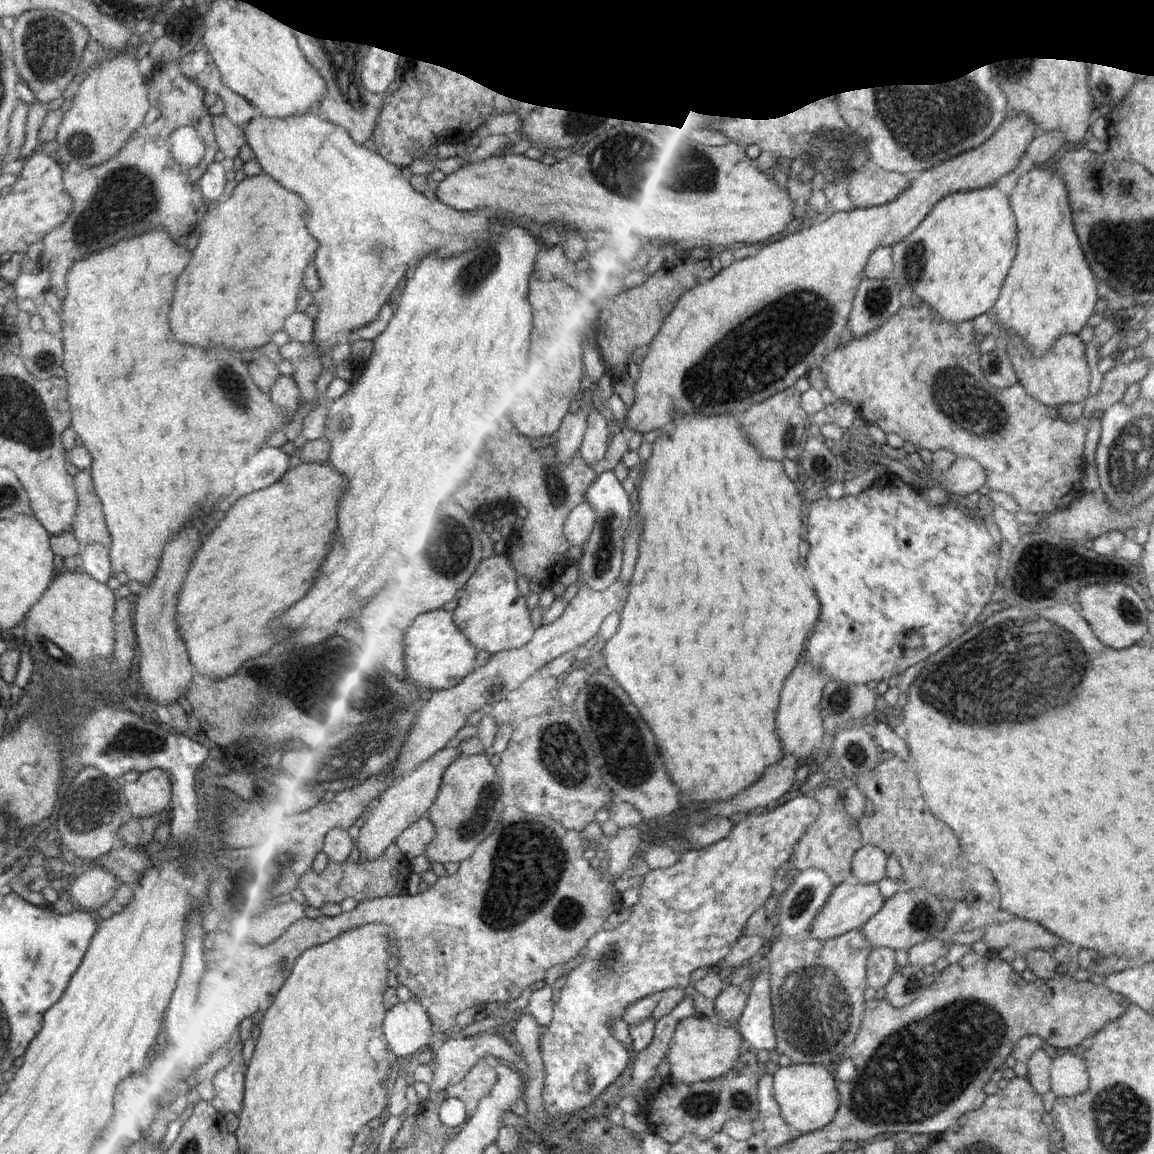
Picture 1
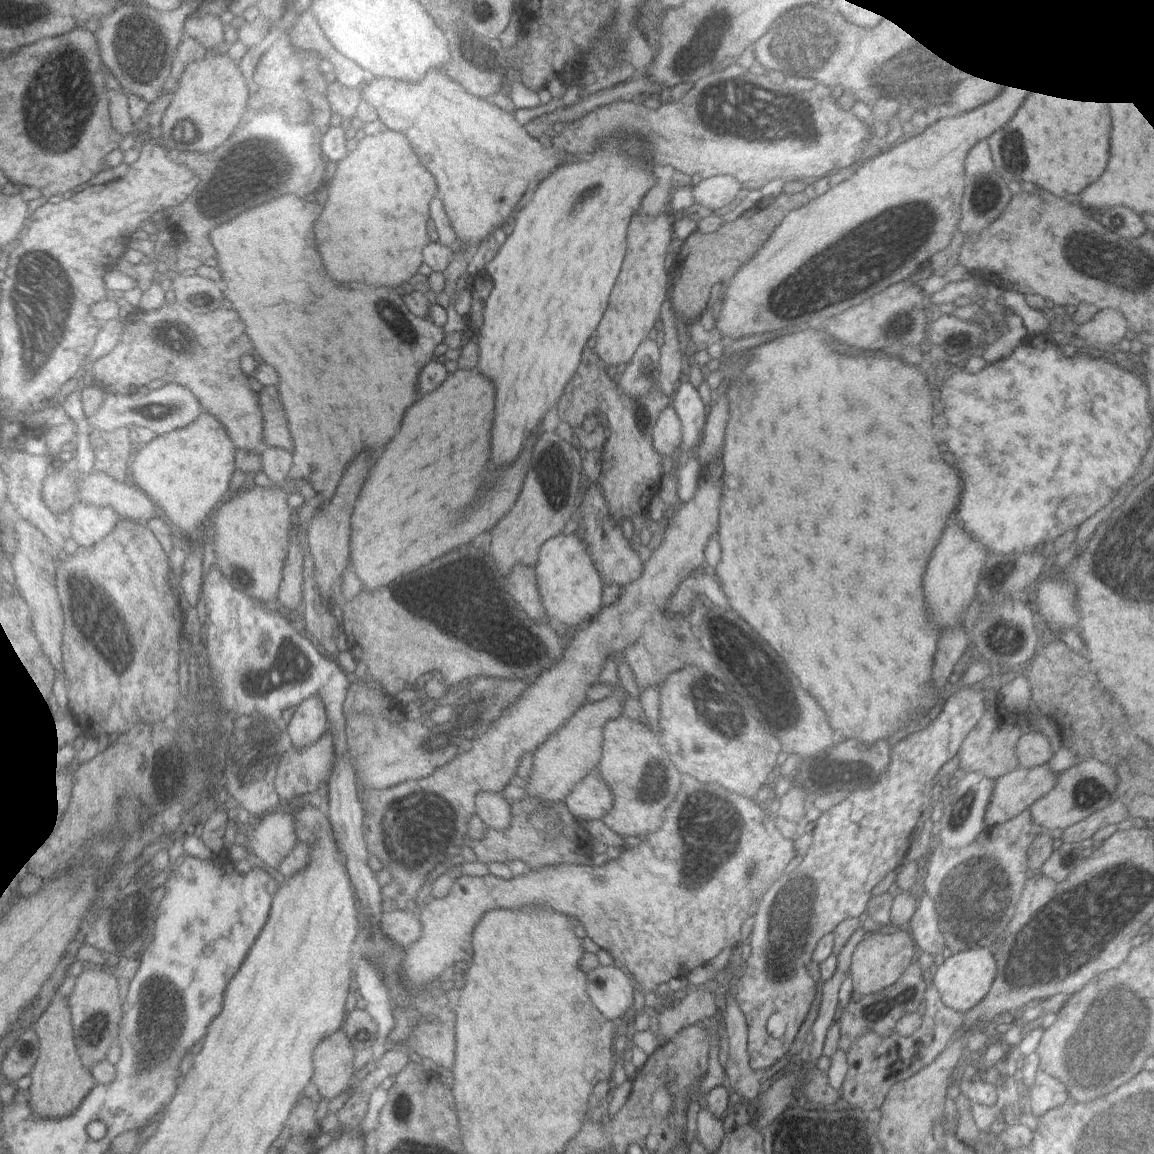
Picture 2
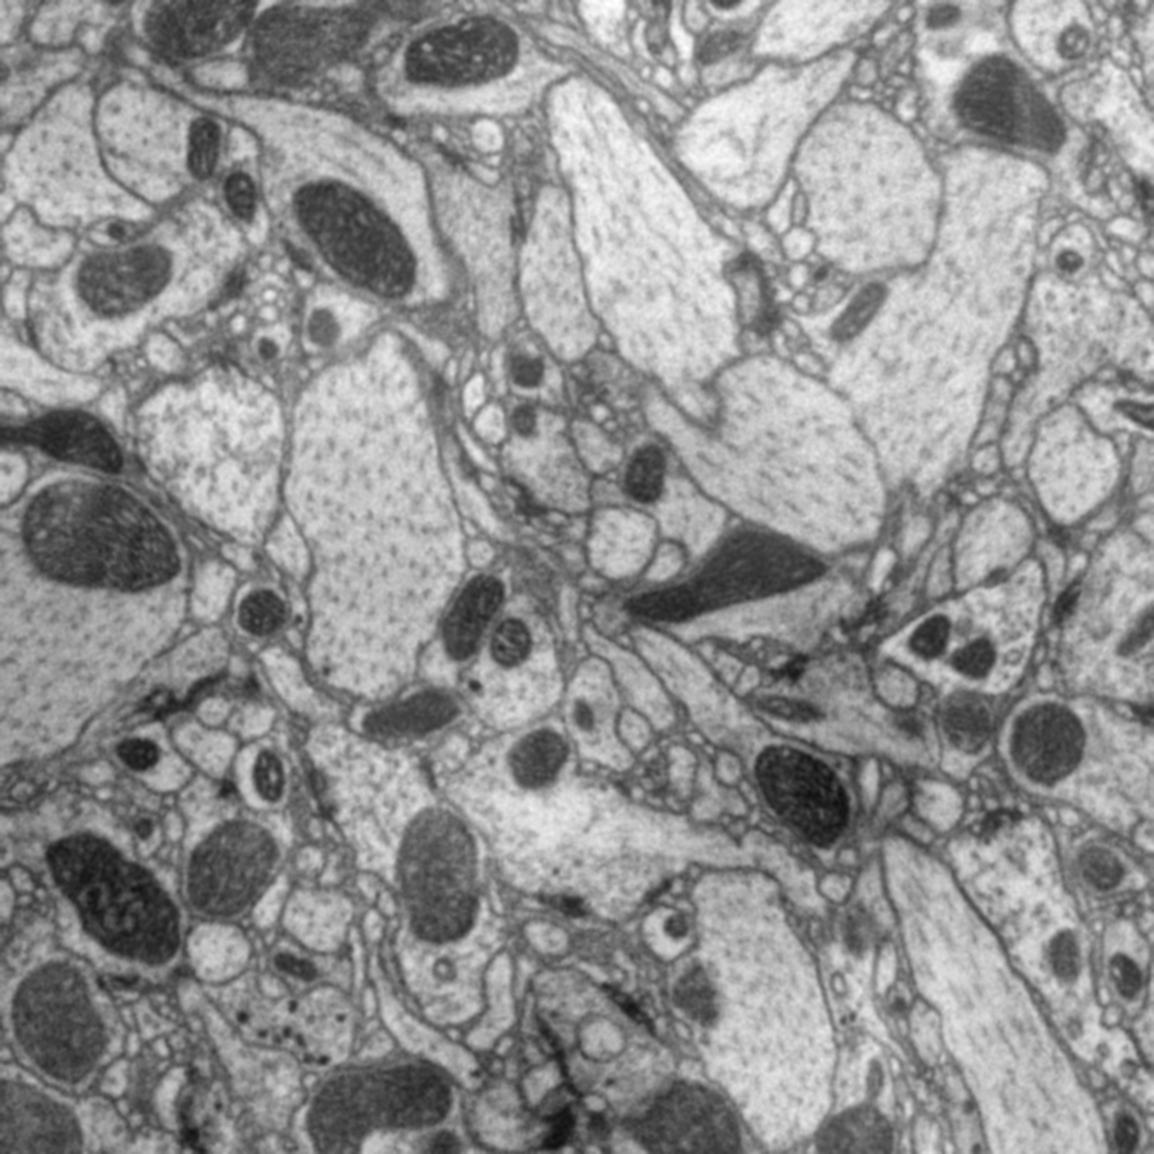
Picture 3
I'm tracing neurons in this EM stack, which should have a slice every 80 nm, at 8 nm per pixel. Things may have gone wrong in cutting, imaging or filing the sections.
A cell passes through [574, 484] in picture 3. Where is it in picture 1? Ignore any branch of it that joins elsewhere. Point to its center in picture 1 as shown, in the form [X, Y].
[514, 474]

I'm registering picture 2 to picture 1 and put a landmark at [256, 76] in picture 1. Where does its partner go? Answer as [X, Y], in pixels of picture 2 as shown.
[367, 37]

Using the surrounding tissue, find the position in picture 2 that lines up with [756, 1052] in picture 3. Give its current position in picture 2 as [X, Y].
[536, 1098]

